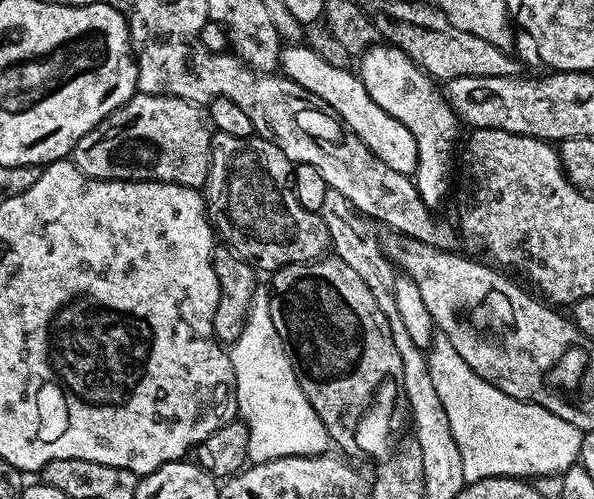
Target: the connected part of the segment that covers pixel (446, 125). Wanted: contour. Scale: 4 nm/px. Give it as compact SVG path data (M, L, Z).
M391 44L371 46L369 50L364 51L359 62L358 77L364 81L366 92L374 100L374 104L378 104L378 108L390 112L390 116L394 116L402 124L406 124L406 128L410 128L410 132L416 141L414 181L425 204L429 208L436 208L436 205L448 194L448 181L452 178L452 153L455 150L457 153L458 150L458 146L455 146L456 126L458 127L455 112L449 106L447 97L443 93L436 94L435 88L432 87L434 85L433 79L417 66L413 58L406 56L396 46Z

